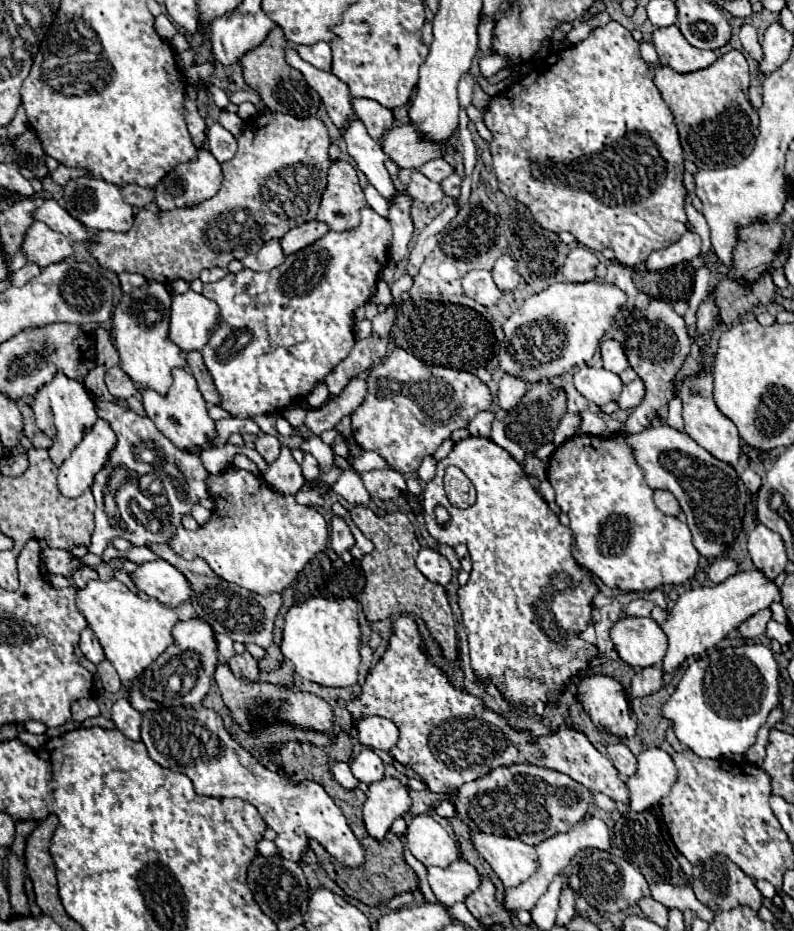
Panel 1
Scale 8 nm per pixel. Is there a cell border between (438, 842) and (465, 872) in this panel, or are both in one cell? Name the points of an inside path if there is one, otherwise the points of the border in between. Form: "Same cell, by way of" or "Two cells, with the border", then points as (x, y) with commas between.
Two cells, with the border (428, 868), (430, 866), (447, 868), (448, 866), (450, 866), (450, 864), (456, 862), (456, 860), (459, 857)

